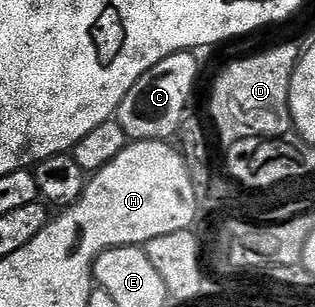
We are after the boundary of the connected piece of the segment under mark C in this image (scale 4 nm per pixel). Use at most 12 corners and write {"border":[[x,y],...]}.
{"border":[[193,52],[168,55],[124,95],[127,138],[169,142],[198,81]]}

